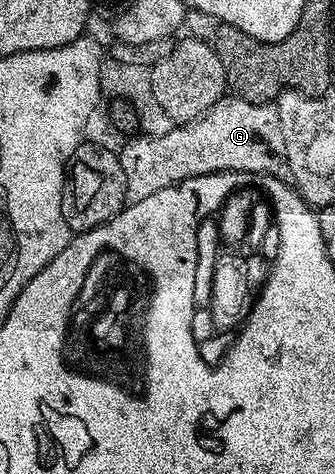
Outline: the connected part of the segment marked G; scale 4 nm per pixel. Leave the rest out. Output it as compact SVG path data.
M225 95L217 99L214 107L210 107L196 121L187 122L183 127L168 127L165 133L156 133L153 137L140 137L141 135L133 136L128 139L124 145L124 150L119 150L120 166L122 167L122 175L126 175L126 195L125 202L141 201L150 195L154 195L154 191L162 191L171 185L179 185L188 177L197 177L198 175L210 175L211 173L269 173L273 179L279 178L285 172L286 162L284 160L284 140L282 139L282 123L278 119L278 111L275 104L265 103L256 105L252 101L247 101L244 97L235 95Z

